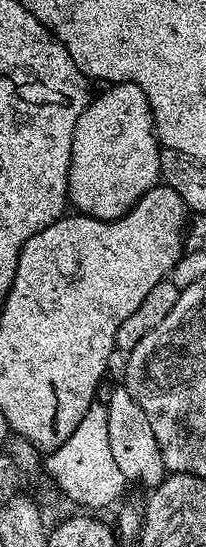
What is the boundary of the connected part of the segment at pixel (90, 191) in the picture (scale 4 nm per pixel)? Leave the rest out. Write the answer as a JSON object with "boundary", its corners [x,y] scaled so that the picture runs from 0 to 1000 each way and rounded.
{"boundary":[[[549,154],[515,170],[432,181],[359,230],[350,294],[330,313],[330,362],[345,378],[369,378],[354,382],[374,389],[451,395],[461,402],[592,399],[733,344],[762,342],[782,327],[782,272],[728,186],[665,154]]]}

